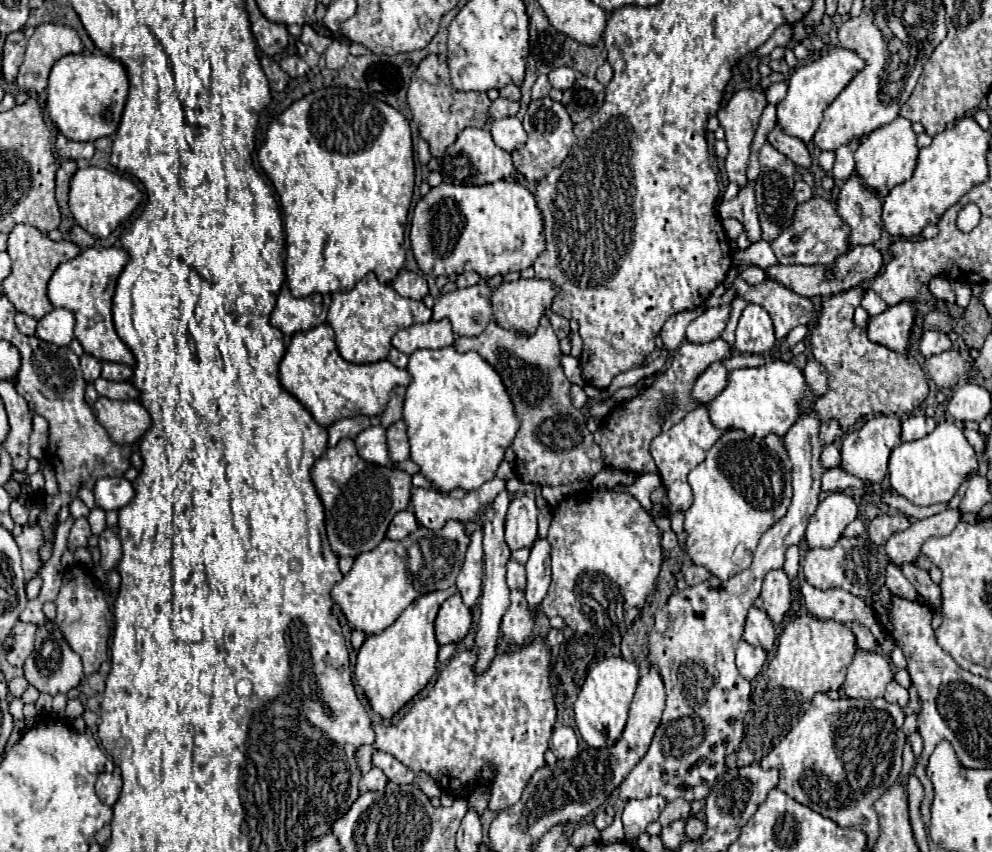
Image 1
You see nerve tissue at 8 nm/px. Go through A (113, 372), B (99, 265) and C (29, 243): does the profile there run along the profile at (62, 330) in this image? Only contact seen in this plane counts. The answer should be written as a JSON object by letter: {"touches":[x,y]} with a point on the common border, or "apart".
{"A":"apart","B":{"touches":[73,317]},"C":{"touches":[45,314]}}

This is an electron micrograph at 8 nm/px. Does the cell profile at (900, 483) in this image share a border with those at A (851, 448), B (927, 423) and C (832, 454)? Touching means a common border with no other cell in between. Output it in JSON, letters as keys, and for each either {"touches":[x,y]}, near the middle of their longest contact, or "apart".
{"A":{"touches":[888,459]},"B":{"touches":[923,436]},"C":"apart"}

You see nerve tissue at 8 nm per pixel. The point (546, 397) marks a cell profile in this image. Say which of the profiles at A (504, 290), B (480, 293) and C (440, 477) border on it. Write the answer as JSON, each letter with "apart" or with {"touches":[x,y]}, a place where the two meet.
{"A":{"touches":[517,329]},"B":{"touches":[476,335]},"C":{"touches":[503,383]}}

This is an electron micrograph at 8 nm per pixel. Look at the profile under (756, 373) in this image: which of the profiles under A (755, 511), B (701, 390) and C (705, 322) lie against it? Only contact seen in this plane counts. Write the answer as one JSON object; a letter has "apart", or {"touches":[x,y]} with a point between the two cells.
{"A":{"touches":[754,435]},"B":{"touches":[721,390]},"C":"apart"}

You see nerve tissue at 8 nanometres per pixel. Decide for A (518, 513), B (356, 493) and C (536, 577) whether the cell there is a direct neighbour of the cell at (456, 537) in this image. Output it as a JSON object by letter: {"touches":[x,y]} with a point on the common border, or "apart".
{"A":"apart","B":{"touches":[372,549]},"C":"apart"}

